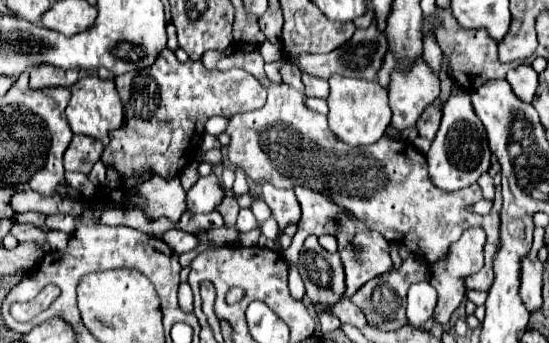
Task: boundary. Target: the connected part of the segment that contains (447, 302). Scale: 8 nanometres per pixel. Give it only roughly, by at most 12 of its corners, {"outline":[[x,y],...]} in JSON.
{"outline":[[469,227],[431,263],[433,319],[449,323],[465,279],[483,267],[485,231]]}

